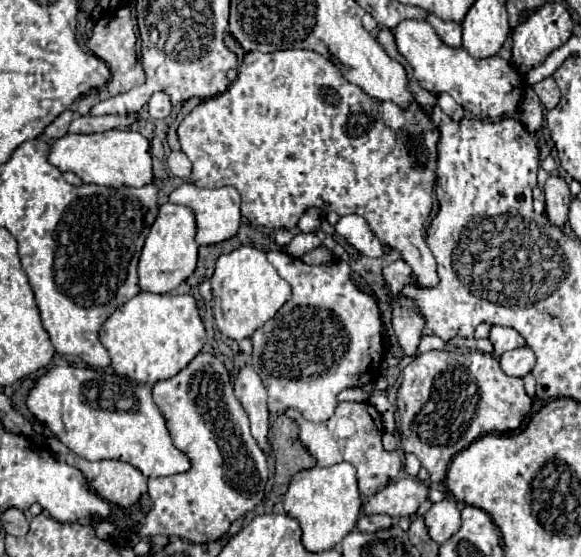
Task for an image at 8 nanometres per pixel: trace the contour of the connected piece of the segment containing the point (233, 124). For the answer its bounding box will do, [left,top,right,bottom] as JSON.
[178,50,438,286]

